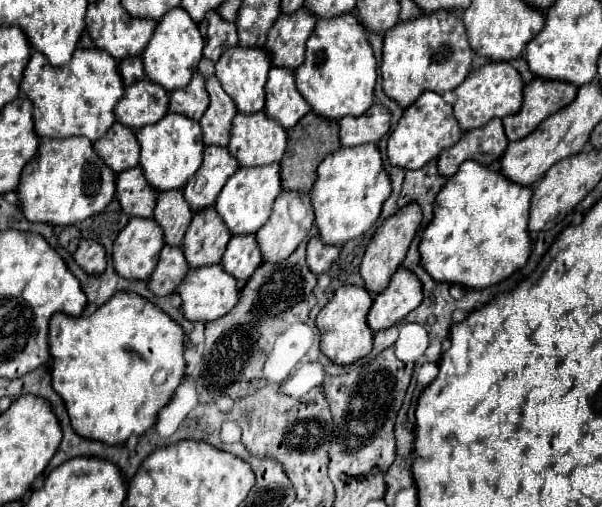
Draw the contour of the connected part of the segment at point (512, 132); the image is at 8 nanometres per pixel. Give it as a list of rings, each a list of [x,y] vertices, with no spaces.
[[[533,78],[523,90],[523,106],[515,116],[503,118],[507,138],[521,140],[531,134],[541,120],[571,104],[577,96],[577,86],[561,80]]]

